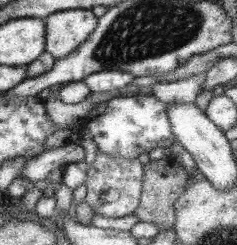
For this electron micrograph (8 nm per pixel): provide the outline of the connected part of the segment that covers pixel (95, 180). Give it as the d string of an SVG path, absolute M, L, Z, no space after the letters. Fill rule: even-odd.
M98 152L96 161L87 170L85 185L88 194L85 201L94 212L108 218L122 218L134 214L141 206L144 174L145 169L140 158L113 158L113 155Z

